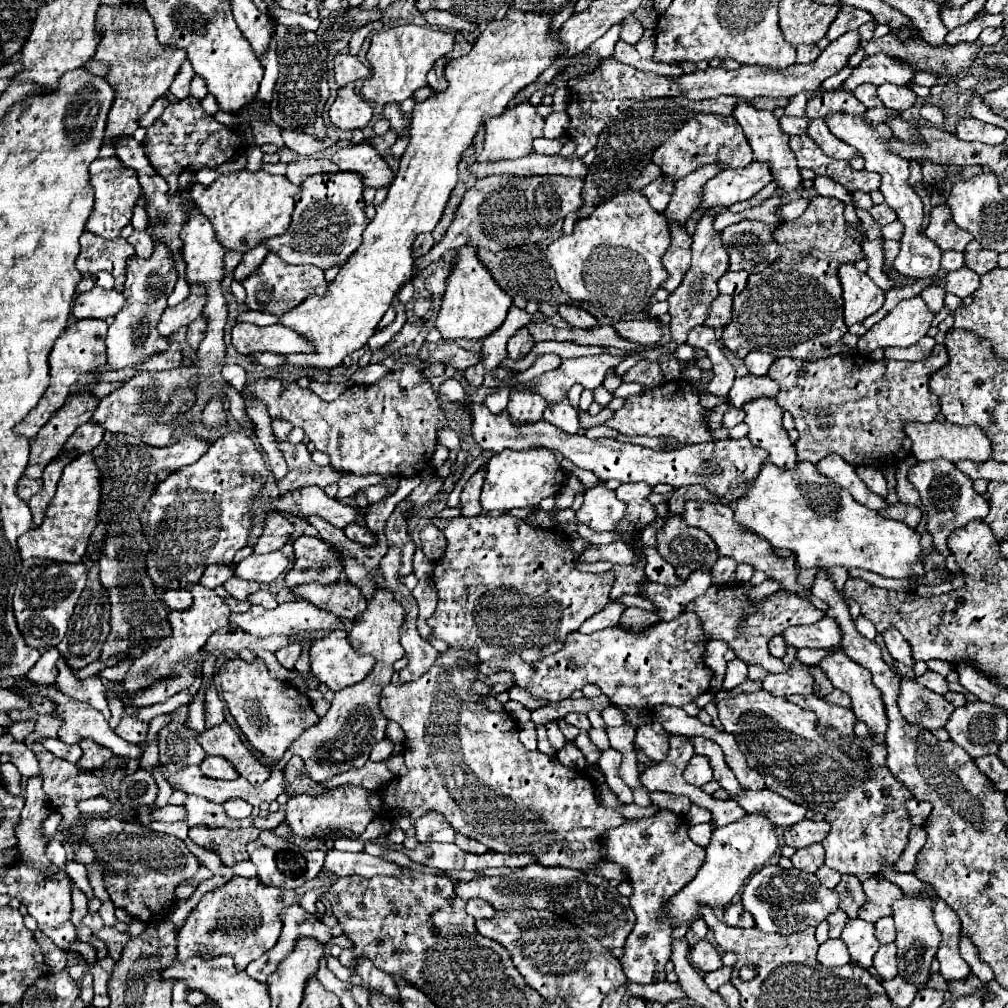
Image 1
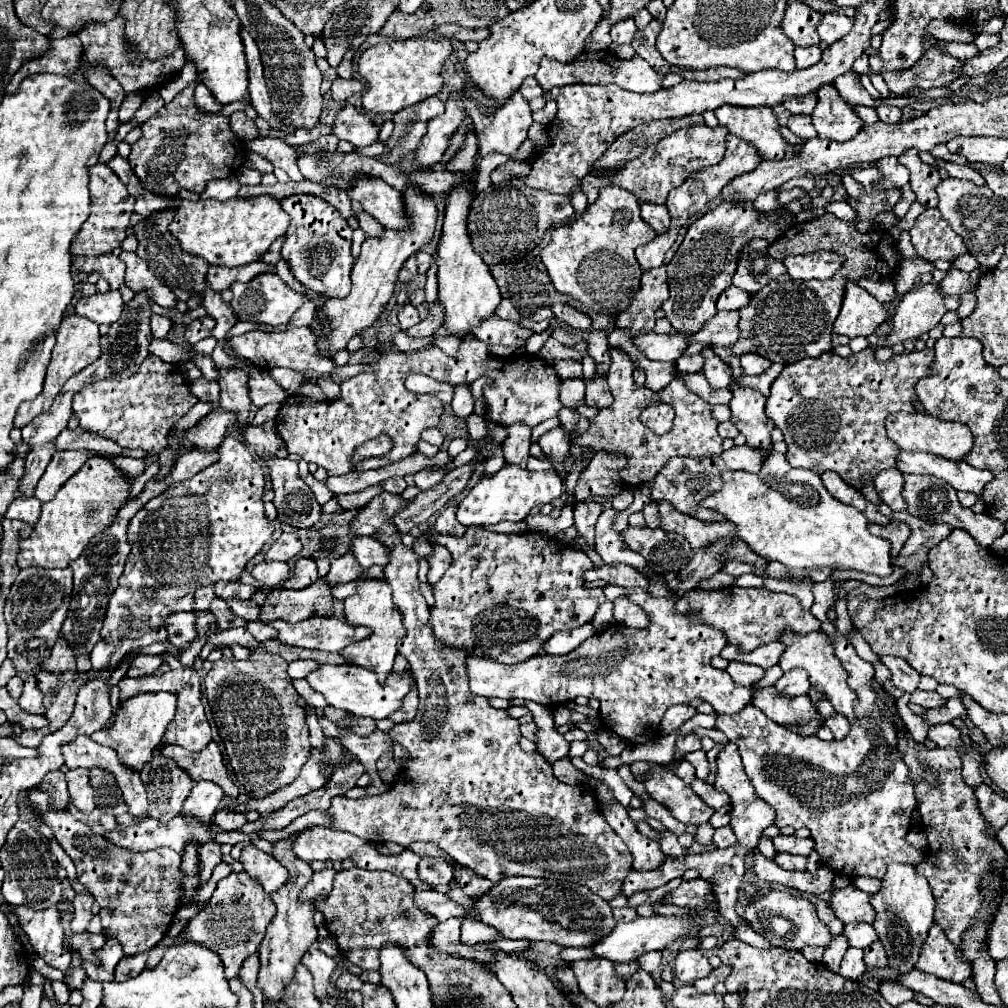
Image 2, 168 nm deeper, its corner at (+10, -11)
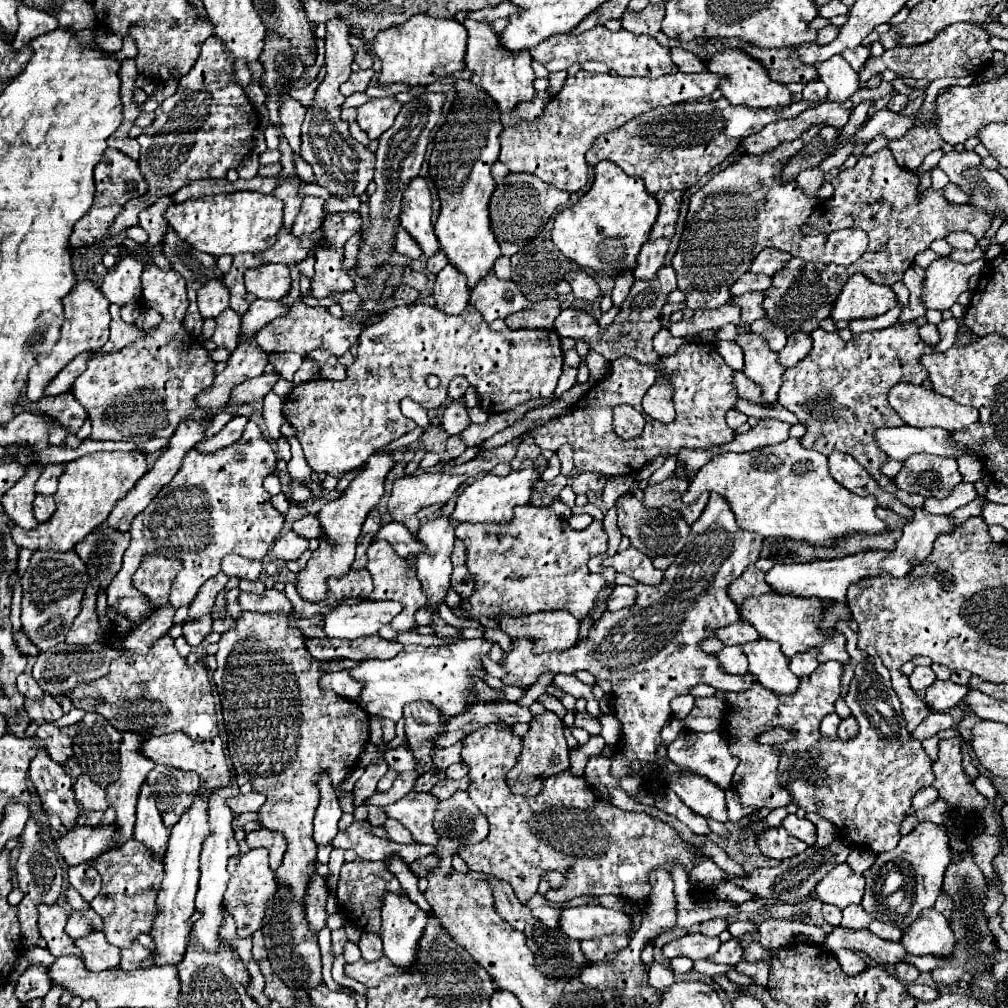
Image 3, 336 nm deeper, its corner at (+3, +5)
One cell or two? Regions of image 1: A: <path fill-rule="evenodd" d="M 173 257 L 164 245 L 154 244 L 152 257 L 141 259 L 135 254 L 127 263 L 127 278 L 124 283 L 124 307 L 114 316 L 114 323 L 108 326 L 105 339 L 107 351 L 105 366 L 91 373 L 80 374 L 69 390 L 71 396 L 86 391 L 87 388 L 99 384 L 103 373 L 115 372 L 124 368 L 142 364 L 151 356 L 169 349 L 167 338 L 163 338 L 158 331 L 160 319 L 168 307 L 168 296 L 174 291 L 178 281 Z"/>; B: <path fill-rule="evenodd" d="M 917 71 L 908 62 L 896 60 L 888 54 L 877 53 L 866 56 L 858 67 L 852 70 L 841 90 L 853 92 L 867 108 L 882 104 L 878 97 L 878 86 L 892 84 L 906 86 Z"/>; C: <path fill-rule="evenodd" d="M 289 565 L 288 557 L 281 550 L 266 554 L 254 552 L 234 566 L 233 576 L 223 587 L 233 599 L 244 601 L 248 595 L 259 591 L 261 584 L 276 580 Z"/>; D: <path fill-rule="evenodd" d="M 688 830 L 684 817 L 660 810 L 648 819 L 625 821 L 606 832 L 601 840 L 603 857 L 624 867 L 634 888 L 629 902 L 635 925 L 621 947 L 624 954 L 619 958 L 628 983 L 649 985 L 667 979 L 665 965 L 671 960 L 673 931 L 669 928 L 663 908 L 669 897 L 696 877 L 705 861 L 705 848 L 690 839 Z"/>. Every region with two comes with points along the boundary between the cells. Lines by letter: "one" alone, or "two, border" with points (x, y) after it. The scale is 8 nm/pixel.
A: one
B: two, border (877, 86), (866, 82), (860, 84), (853, 92)
C: two, border (233, 576), (256, 580), (260, 584)
D: one

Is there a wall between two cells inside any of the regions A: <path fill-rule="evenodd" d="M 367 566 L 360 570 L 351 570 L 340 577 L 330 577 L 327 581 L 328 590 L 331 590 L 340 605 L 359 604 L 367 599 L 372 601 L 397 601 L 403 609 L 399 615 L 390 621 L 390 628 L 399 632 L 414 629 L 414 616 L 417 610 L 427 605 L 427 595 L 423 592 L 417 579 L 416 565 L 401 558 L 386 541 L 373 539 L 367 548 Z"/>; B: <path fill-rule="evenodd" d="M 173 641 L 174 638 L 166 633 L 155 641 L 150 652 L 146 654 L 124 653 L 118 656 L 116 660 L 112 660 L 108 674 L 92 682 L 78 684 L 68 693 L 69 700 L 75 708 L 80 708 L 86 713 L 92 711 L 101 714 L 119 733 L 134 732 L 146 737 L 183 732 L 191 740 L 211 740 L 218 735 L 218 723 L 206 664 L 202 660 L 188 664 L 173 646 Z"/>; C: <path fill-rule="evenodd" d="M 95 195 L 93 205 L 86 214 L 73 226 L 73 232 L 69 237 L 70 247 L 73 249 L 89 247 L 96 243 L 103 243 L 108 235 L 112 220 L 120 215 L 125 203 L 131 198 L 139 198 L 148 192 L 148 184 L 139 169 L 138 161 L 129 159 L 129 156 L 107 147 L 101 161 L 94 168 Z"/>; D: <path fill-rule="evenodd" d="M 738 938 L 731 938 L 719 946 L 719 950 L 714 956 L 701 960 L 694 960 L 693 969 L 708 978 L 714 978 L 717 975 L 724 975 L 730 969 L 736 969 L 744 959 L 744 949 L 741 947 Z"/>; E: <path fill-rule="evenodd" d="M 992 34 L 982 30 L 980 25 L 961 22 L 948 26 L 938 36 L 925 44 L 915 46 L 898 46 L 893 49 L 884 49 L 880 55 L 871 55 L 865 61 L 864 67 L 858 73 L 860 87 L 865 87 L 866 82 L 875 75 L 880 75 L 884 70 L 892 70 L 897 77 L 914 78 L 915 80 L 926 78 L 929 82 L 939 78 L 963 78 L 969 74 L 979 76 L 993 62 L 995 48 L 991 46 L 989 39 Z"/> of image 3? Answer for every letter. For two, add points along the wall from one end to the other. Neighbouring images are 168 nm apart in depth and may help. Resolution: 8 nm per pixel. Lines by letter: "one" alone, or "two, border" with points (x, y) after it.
A: two, border (366, 568), (373, 584), (373, 589), (369, 594), (370, 598)
B: one
C: one
D: two, border (707, 959), (721, 963), (735, 966)
E: one

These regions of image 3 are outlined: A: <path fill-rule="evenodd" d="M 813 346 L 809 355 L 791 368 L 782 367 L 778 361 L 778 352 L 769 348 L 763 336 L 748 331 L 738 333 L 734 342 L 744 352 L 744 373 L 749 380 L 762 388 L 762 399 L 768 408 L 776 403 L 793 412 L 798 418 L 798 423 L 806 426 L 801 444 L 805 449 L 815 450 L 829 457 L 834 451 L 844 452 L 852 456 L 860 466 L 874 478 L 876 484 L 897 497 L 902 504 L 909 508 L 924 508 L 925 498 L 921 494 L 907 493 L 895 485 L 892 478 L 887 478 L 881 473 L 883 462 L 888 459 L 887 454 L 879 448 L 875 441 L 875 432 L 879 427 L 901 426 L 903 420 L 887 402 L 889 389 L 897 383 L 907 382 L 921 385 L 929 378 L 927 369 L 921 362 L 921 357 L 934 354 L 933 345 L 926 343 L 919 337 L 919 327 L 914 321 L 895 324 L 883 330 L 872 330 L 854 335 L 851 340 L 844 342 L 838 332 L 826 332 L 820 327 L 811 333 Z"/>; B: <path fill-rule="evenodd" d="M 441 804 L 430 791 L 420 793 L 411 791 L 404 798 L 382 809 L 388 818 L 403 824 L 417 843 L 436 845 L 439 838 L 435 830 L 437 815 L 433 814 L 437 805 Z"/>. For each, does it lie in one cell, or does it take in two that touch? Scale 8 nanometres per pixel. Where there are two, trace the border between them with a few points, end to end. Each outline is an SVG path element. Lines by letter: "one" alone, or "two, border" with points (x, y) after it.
A: two, border (785, 368), (777, 392), (777, 402)
B: one

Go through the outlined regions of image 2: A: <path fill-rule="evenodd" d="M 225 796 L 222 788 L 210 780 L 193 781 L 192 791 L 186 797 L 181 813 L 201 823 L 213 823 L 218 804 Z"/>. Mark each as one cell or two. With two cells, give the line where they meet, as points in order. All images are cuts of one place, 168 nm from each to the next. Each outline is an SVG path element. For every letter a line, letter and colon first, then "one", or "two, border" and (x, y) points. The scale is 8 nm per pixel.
A: one

